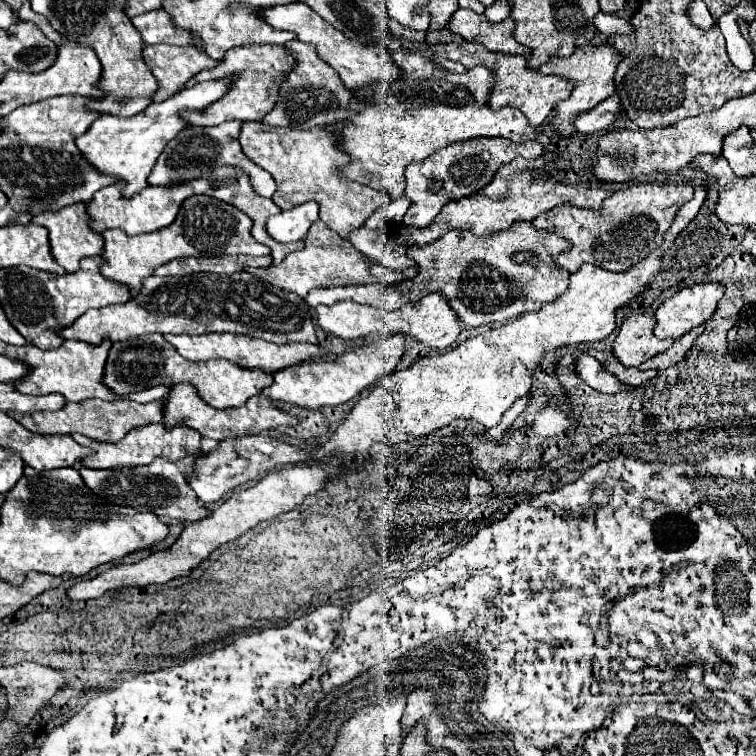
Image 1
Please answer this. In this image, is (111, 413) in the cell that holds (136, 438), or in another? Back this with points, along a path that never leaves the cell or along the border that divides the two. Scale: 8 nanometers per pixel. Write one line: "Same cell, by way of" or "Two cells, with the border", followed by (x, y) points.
Two cells, with the border (70, 434), (75, 432), (100, 442), (119, 442), (131, 429), (140, 428), (140, 426), (148, 425), (149, 423), (162, 423)

